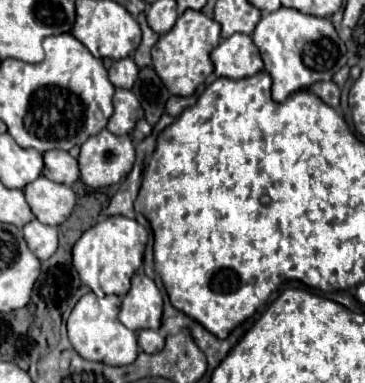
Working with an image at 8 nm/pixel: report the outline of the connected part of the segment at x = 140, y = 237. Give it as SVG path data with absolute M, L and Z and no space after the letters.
M111 216L93 228L89 228L73 246L73 266L77 268L81 282L91 290L101 288L105 294L125 296L131 288L131 278L143 264L143 254L148 243L147 230L131 218Z

